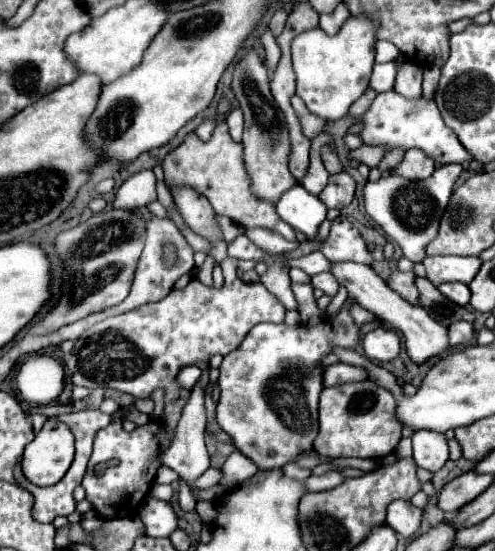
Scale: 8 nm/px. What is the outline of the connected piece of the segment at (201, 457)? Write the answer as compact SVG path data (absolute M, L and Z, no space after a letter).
M196 385L190 393L190 399L188 399L188 405L184 407L184 413L182 413L182 419L178 423L178 429L176 429L176 439L172 443L172 447L168 447L166 451L158 453L158 459L162 465L174 469L190 487L192 483L210 467L210 457L208 457L208 451L206 451L206 445L204 445L204 429L206 429L206 413L204 413L204 391L200 385Z

